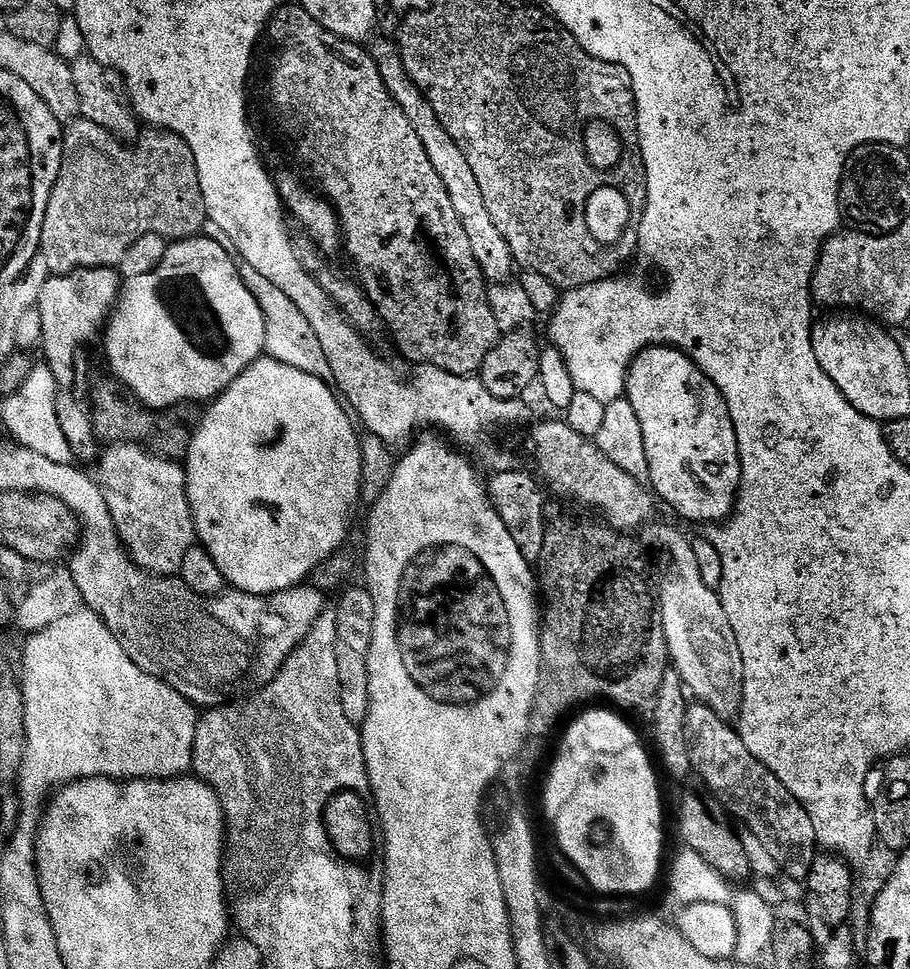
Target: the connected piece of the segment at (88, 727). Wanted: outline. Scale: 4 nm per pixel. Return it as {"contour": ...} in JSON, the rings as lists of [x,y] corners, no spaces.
{"contour":[[[80,606],[77,612],[68,610],[52,625],[40,632],[33,632],[24,644],[24,676],[22,672],[22,689],[25,712],[25,746],[22,765],[23,779],[33,780],[36,784],[61,784],[67,786],[73,780],[171,780],[185,775],[193,767],[192,747],[194,746],[194,729],[198,723],[197,705],[190,703],[185,696],[178,694],[166,682],[146,674],[128,657],[128,651],[118,642],[115,634],[108,629],[104,620],[93,612],[91,607]]]}

